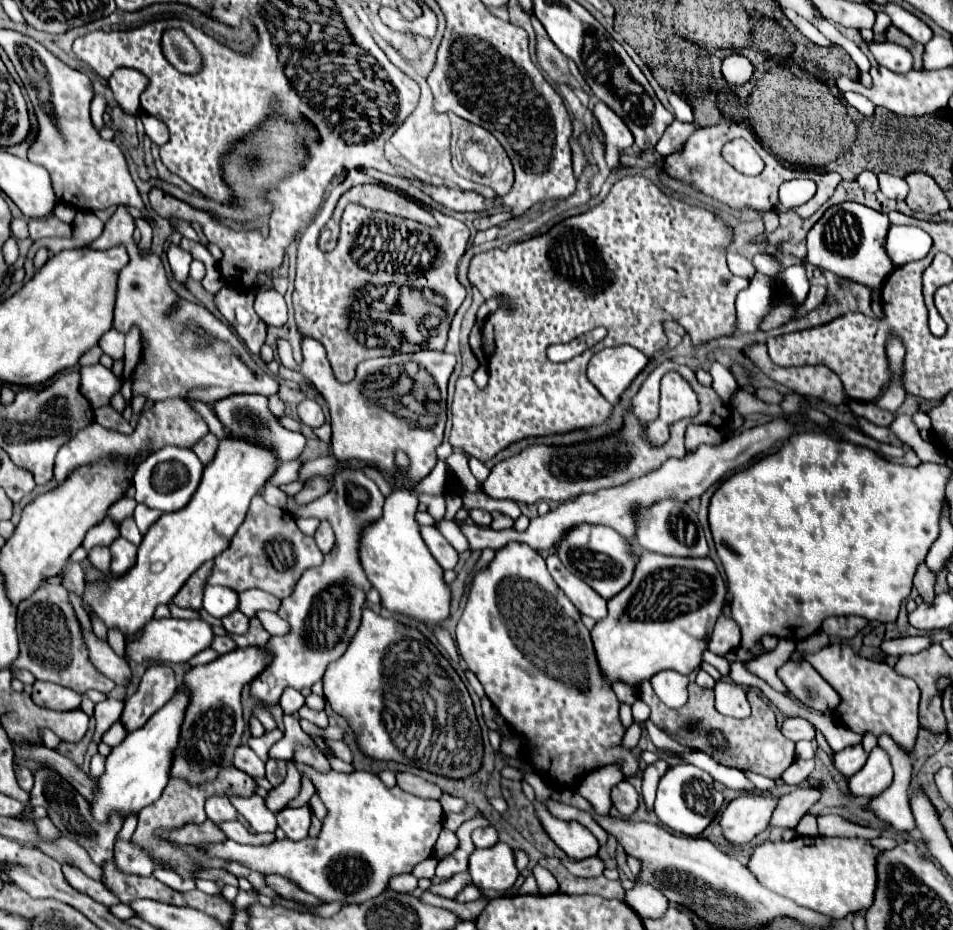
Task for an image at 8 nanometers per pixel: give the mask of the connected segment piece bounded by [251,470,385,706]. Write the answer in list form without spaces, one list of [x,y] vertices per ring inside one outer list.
[[[361,470],[337,472],[331,490],[306,506],[298,506],[292,497],[288,498],[289,513],[300,518],[327,520],[335,532],[337,542],[335,548],[325,556],[325,562],[317,568],[305,570],[293,594],[281,602],[277,614],[291,624],[291,632],[287,636],[273,636],[267,642],[267,648],[271,648],[275,658],[267,666],[267,670],[251,682],[251,694],[257,702],[267,706],[277,704],[287,686],[293,686],[297,690],[311,688],[317,680],[321,680],[327,664],[345,654],[351,638],[361,624],[365,590],[371,590],[371,584],[359,564],[359,536],[363,526],[381,516],[383,500],[385,496],[377,488],[377,484]]]

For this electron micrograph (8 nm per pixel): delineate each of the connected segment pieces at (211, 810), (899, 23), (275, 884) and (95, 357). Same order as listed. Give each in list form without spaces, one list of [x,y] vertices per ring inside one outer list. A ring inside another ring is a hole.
[[[211,796],[205,802],[205,814],[213,822],[227,822],[227,820],[237,820],[237,810],[231,806],[229,798],[225,796]]]
[[[885,4],[883,10],[891,16],[893,26],[897,26],[901,32],[911,36],[915,42],[927,44],[931,40],[931,36],[933,36],[931,28],[923,20],[913,16],[911,12],[907,12],[907,10],[903,10],[901,6],[895,6],[895,4]]]
[[[269,875],[266,877],[266,885],[274,889],[277,893],[282,895],[285,898],[293,899],[298,902],[303,902],[309,905],[319,906],[323,902],[315,896],[303,892],[296,884],[293,884],[287,878],[283,878],[279,875]]]
[[[93,346],[93,348],[89,348],[83,356],[81,356],[81,360],[79,360],[79,364],[81,366],[89,366],[89,364],[99,364],[99,358],[101,358],[101,348],[99,346]]]

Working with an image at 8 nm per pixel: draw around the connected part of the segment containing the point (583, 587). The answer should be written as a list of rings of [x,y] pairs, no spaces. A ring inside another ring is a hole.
[[[549,554],[545,562],[557,586],[567,594],[567,598],[575,604],[581,614],[591,616],[593,620],[603,620],[607,616],[607,602],[595,590],[591,590],[591,586],[571,574],[567,568],[563,568],[557,554]]]

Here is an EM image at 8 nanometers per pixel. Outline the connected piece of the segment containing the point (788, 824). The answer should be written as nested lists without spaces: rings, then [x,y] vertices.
[[[797,788],[785,796],[781,796],[779,806],[773,812],[771,826],[779,828],[795,828],[799,820],[805,816],[805,812],[821,798],[819,788]]]

